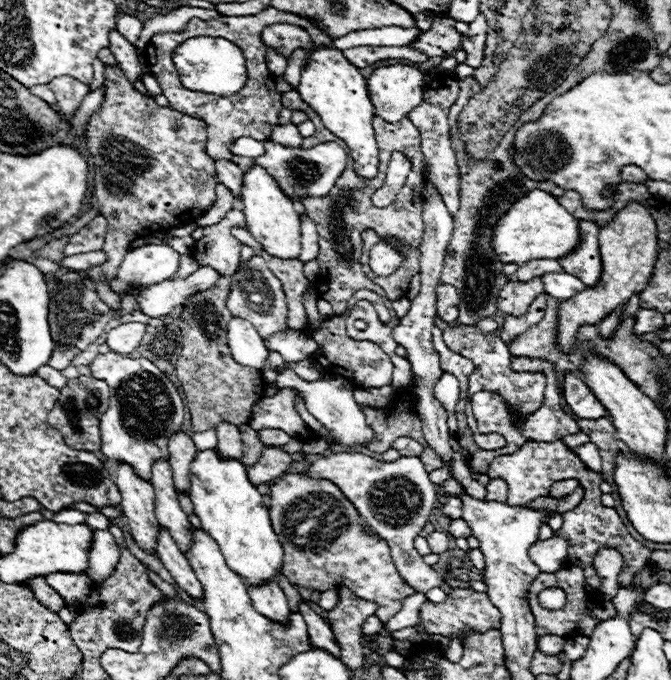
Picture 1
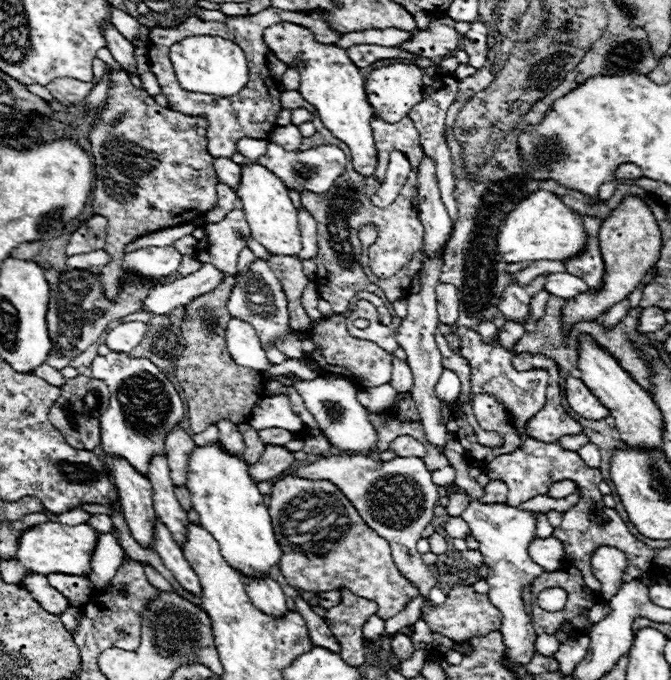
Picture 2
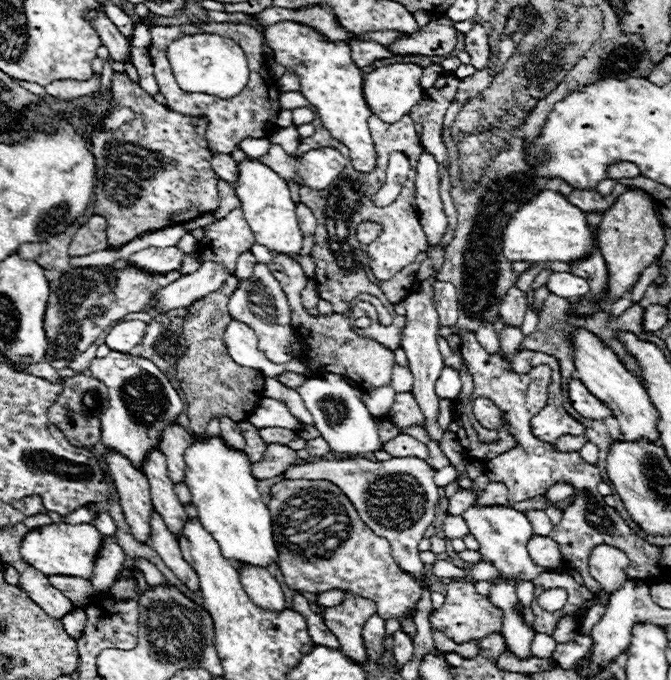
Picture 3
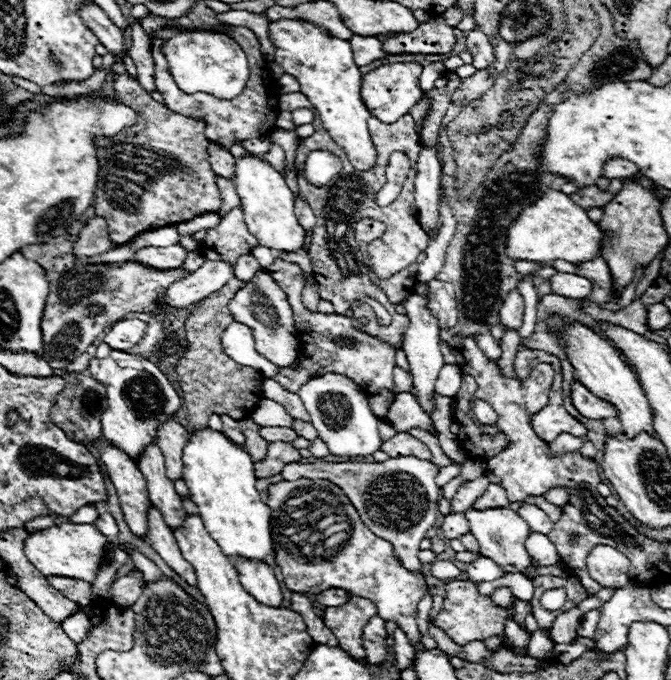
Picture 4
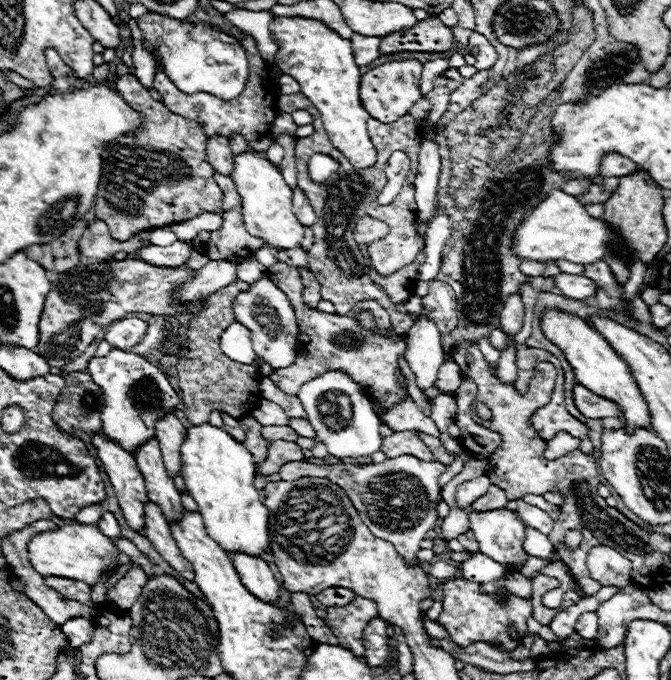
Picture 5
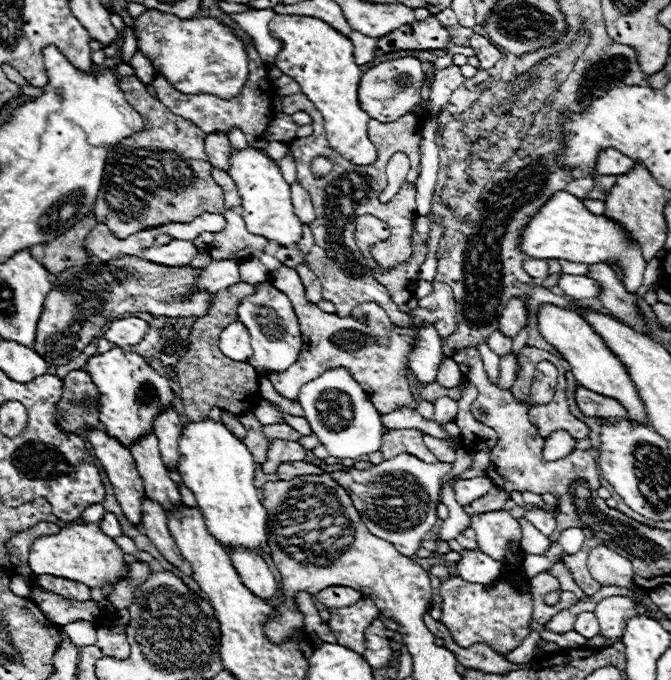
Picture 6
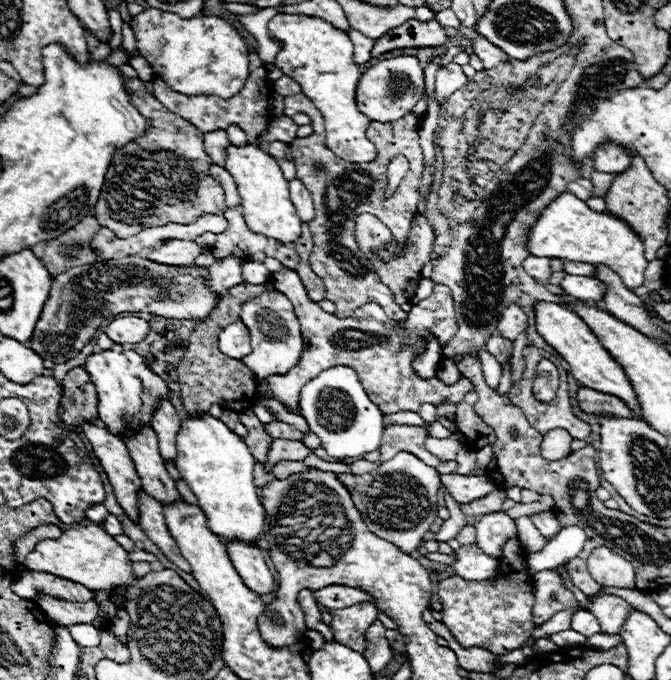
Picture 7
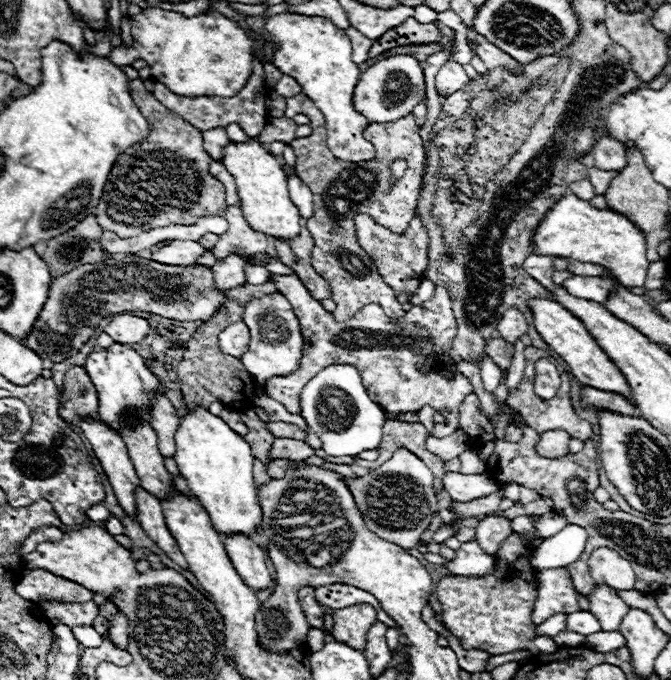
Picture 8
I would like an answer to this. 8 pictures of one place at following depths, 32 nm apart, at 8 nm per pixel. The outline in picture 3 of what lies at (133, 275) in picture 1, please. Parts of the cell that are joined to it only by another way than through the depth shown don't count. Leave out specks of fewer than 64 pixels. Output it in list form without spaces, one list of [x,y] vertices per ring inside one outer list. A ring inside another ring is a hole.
[[[168,246],[168,248],[144,248],[140,252],[134,252],[126,264],[136,266],[140,270],[146,270],[150,274],[168,274],[180,268],[184,254],[176,248],[176,246]]]

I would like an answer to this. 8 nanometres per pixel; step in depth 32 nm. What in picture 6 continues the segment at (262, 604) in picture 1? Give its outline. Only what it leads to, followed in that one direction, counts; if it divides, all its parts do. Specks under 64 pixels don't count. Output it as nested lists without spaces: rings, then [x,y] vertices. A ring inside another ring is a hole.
[[[230,550],[230,558],[240,574],[244,586],[252,590],[262,600],[274,600],[278,594],[278,582],[274,580],[268,564],[260,554],[252,554],[248,550]]]

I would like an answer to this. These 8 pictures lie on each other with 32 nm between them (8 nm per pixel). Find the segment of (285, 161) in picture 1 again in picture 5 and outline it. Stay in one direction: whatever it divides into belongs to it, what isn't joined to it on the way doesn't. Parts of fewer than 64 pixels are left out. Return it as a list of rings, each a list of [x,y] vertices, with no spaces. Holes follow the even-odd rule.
[[[272,142],[272,146],[266,150],[266,154],[264,154],[276,168],[280,166],[280,160],[284,158],[284,150],[282,150],[282,146],[280,144],[276,144],[276,142]],[[312,154],[308,160],[308,174],[314,182],[326,182],[338,170],[338,160],[328,154]]]

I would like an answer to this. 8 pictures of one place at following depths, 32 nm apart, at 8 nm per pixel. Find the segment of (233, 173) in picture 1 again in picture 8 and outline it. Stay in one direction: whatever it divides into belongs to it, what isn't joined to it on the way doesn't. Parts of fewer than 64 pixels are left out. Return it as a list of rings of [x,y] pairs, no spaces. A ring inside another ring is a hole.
[[[216,128],[216,130],[206,130],[202,134],[204,134],[204,150],[210,154],[212,160],[222,162],[222,154],[224,154],[224,148],[228,144],[226,130],[224,128]]]

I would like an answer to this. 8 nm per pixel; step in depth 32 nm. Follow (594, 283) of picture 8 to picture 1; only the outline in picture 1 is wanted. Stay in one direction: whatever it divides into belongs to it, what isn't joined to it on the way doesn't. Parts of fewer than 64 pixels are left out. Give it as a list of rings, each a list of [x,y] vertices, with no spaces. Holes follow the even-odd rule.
[[[548,272],[548,274],[542,274],[540,278],[544,284],[544,292],[558,300],[568,300],[586,288],[584,282],[580,282],[576,276],[566,272]]]

